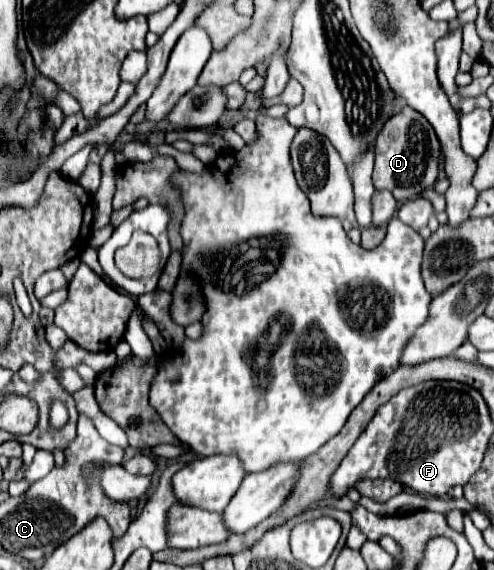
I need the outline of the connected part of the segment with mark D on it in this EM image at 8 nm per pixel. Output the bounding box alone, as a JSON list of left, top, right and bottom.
[373,106,441,204]

